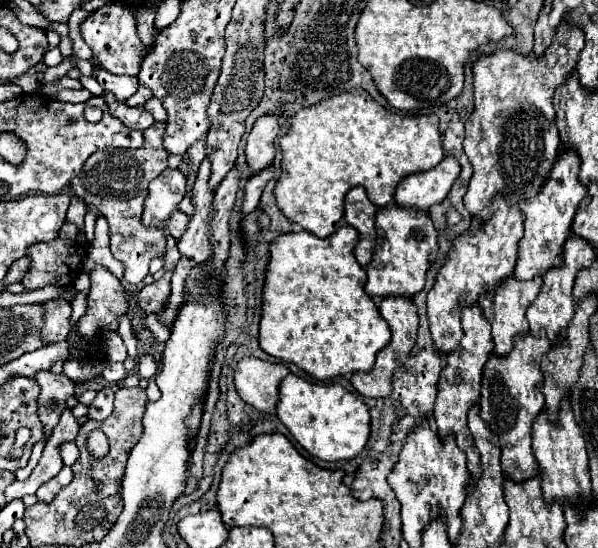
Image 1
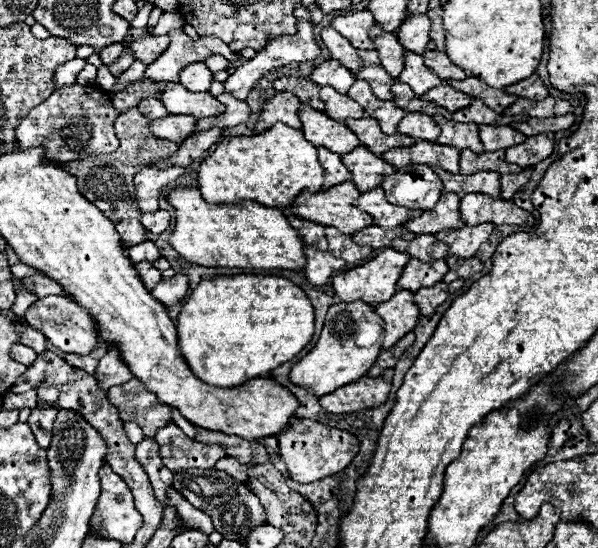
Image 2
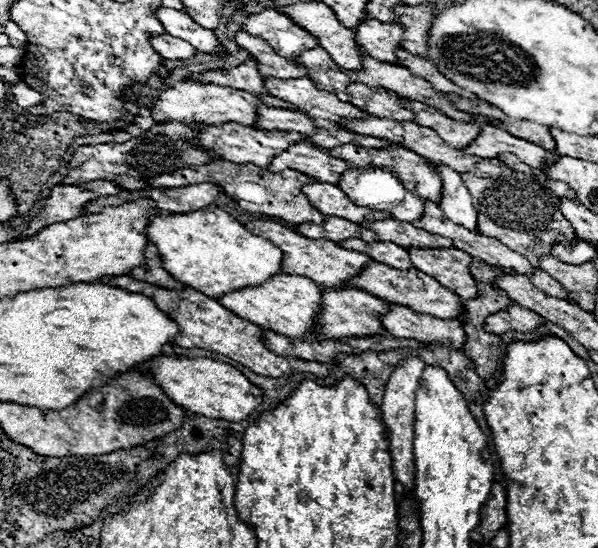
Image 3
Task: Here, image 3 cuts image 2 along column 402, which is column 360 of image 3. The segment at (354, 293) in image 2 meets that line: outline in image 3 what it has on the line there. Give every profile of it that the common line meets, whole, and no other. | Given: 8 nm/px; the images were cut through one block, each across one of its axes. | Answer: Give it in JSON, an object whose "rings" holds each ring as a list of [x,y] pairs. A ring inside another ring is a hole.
{"rings":[[[250,220],[244,226],[248,232],[252,232],[256,236],[264,236],[266,240],[270,240],[274,246],[278,246],[282,250],[282,272],[284,274],[306,276],[324,288],[346,288],[348,280],[352,276],[356,276],[364,268],[364,264],[370,262],[370,258],[360,254],[360,252],[344,250],[338,244],[328,242],[328,240],[304,238],[304,236],[288,230],[286,226],[280,226],[280,224],[270,222],[270,220]]]}

